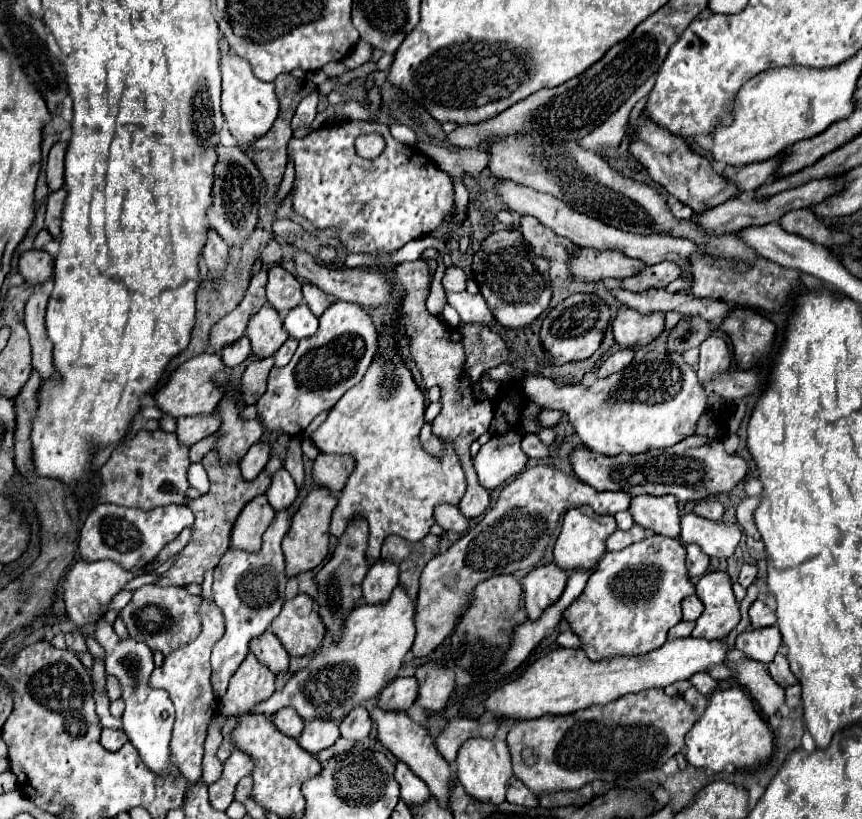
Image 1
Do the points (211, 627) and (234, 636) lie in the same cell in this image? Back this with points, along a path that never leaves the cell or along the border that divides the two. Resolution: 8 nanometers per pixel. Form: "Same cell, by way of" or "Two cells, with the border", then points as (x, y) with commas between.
Two cells, with the border (212, 599), (221, 609), (226, 624), (225, 633), (221, 640), (215, 644), (210, 657), (212, 668), (210, 681), (215, 698), (219, 702)

